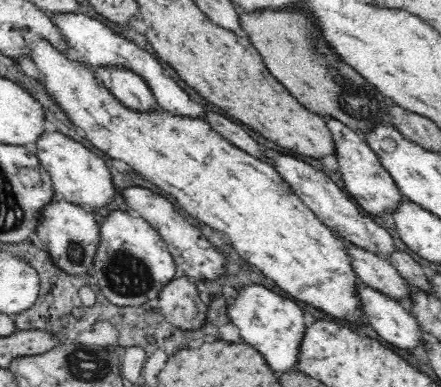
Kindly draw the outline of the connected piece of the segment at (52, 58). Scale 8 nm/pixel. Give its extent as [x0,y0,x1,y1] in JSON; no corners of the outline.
[19,28,365,321]

